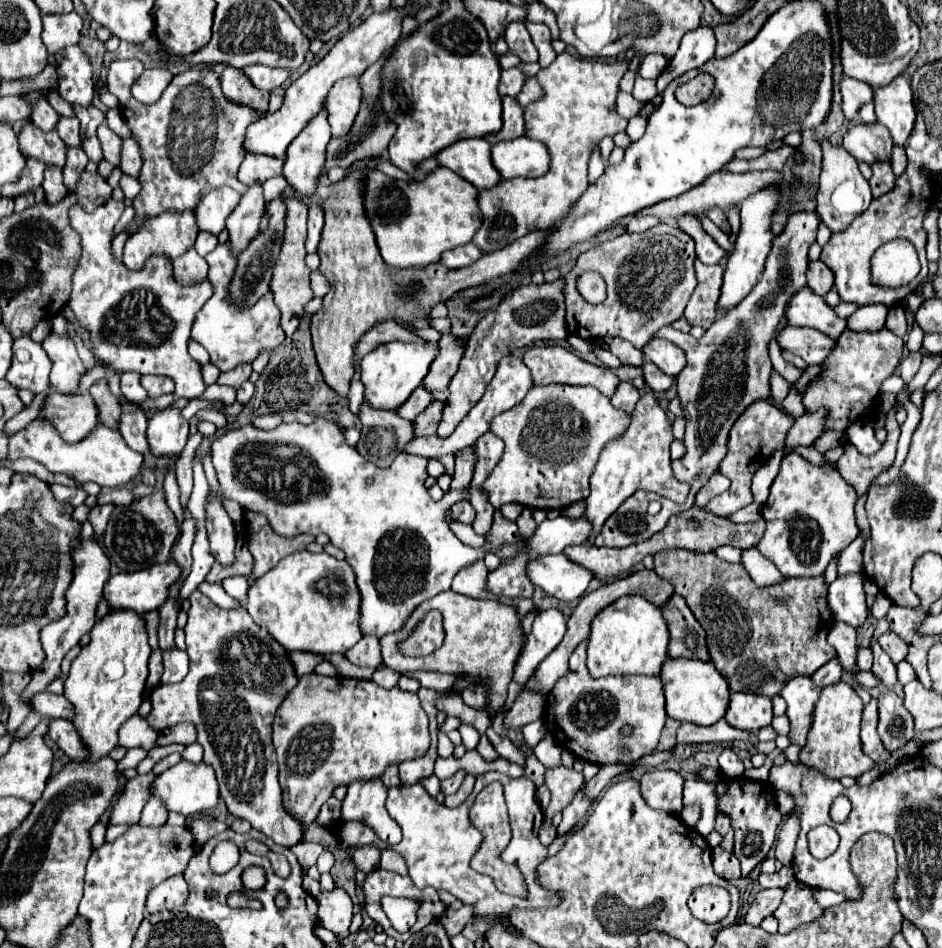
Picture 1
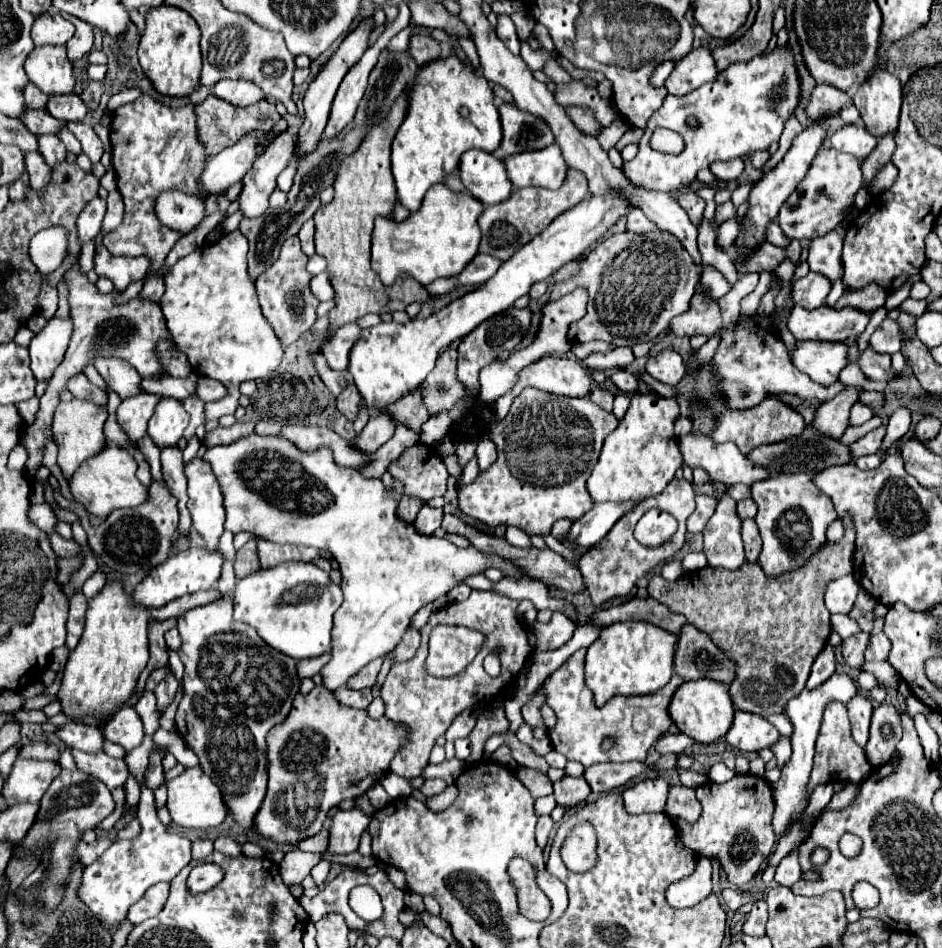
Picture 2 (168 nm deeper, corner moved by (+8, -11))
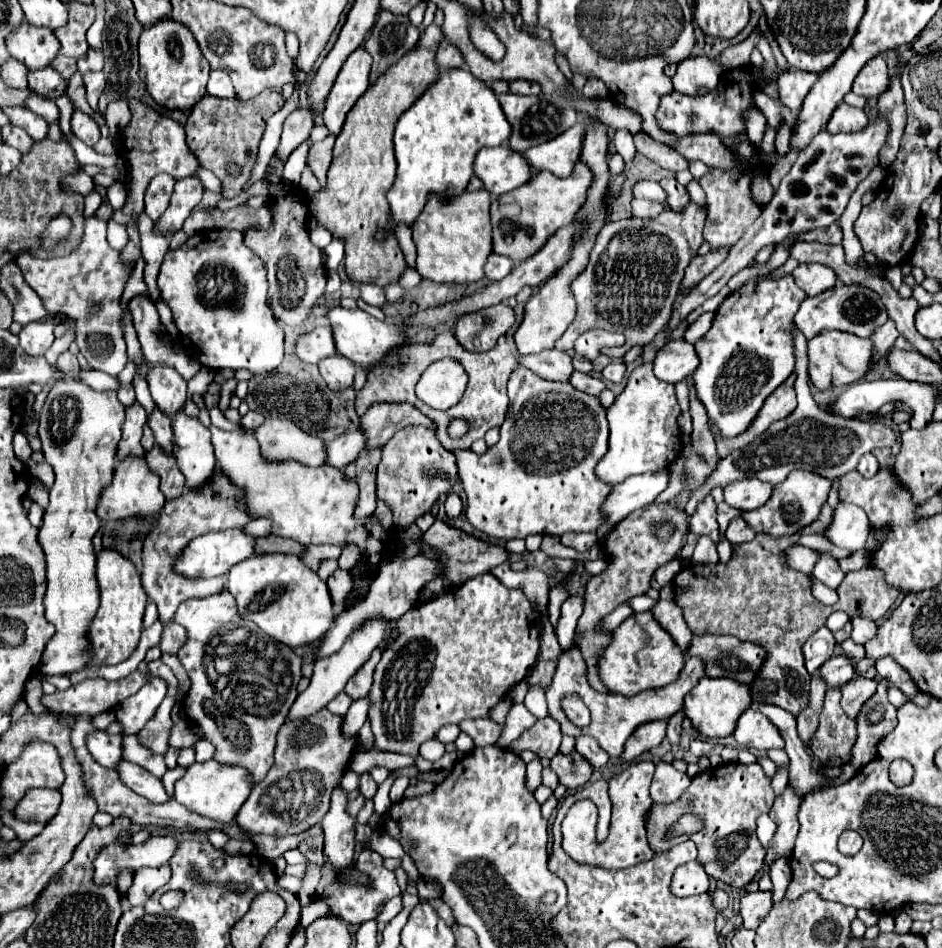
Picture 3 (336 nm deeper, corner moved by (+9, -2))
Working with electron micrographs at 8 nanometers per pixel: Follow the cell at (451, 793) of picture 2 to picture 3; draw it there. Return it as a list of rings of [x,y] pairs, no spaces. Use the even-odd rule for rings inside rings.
[[[417,782],[417,784],[409,784],[409,788],[405,790],[403,798],[415,798],[415,796],[421,796],[421,794],[427,794],[427,792],[433,792],[435,784],[431,782]]]

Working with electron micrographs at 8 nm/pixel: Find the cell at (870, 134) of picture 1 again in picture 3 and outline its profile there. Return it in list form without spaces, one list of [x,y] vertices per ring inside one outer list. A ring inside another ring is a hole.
[[[841,102],[831,114],[831,118],[827,122],[827,130],[831,134],[853,132],[853,130],[861,130],[861,126],[865,126],[867,120],[869,118],[861,108],[855,108],[855,106],[849,106],[849,104]]]

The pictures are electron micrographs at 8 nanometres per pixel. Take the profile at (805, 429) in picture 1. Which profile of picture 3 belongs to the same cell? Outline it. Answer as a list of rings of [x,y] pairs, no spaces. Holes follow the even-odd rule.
[[[893,320],[885,322],[885,326],[881,326],[881,330],[877,330],[877,334],[873,334],[871,340],[873,340],[873,344],[877,346],[877,348],[875,348],[875,360],[879,360],[889,348],[893,348],[897,336],[899,336],[899,332],[897,332]]]

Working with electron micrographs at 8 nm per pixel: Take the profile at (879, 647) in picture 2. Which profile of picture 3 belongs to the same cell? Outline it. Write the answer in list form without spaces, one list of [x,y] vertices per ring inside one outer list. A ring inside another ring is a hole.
[[[853,618],[851,620],[851,624],[853,624],[853,632],[851,632],[851,640],[855,642],[855,644],[865,644],[865,642],[869,642],[871,638],[875,638],[875,634],[877,634],[877,624],[873,622],[873,620],[867,620],[867,618]]]

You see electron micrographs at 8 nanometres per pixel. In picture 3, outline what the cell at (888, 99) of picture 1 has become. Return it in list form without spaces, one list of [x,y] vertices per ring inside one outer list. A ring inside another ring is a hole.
[[[883,56],[871,58],[863,68],[861,74],[857,74],[853,82],[853,92],[865,98],[877,98],[881,92],[889,88],[889,76],[887,76],[887,62]]]

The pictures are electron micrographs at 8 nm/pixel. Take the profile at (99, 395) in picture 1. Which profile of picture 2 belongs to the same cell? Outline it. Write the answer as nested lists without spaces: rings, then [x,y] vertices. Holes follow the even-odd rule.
[[[76,375],[74,379],[70,379],[68,391],[72,391],[76,399],[86,399],[86,401],[92,401],[94,405],[100,405],[100,407],[104,407],[108,403],[106,393],[102,389],[98,389],[96,385],[92,385],[86,379],[86,375]]]

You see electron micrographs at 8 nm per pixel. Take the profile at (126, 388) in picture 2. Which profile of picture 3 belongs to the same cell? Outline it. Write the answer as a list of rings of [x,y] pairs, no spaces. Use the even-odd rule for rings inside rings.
[[[93,214],[85,218],[81,242],[77,244],[75,250],[71,250],[71,254],[63,258],[43,260],[39,256],[23,252],[17,256],[15,262],[21,268],[25,282],[41,296],[43,306],[51,316],[69,316],[77,320],[79,336],[75,338],[75,342],[79,344],[79,352],[85,356],[87,364],[93,370],[117,376],[127,364],[127,346],[119,324],[121,320],[119,300],[131,270],[127,270],[121,264],[119,252],[107,244],[105,230],[107,230],[105,220]],[[91,306],[99,306],[95,314],[89,312]]]

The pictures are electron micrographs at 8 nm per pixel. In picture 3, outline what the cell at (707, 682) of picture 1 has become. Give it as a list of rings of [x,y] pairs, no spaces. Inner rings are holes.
[[[701,678],[699,686],[689,692],[685,698],[685,714],[693,726],[707,738],[725,738],[731,736],[739,716],[751,706],[751,688],[747,684],[735,682],[731,678]]]

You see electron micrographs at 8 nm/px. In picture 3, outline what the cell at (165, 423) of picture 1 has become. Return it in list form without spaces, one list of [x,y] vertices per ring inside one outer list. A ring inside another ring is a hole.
[[[145,362],[145,366],[149,368],[147,384],[155,404],[161,406],[161,410],[165,410],[167,416],[173,416],[179,410],[183,410],[187,382],[181,378],[181,374],[165,364]]]

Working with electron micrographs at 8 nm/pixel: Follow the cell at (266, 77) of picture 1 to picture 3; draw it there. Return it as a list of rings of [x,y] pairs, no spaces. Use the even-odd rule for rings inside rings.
[[[211,70],[209,82],[207,82],[207,94],[215,98],[235,98],[231,78],[229,74],[225,74],[225,70]]]

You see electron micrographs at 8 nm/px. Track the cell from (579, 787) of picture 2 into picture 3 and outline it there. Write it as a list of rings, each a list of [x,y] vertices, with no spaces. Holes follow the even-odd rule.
[[[559,752],[551,758],[551,770],[559,776],[559,784],[569,790],[577,790],[589,782],[593,766],[579,752],[571,752],[567,756]]]

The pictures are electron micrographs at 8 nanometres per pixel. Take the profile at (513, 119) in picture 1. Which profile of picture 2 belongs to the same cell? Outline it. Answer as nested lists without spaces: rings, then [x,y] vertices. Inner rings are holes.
[[[502,103],[498,111],[502,121],[502,143],[492,151],[496,159],[504,159],[512,153],[544,149],[554,143],[554,135],[550,135],[550,127],[546,127],[542,119],[518,111],[512,103]]]

